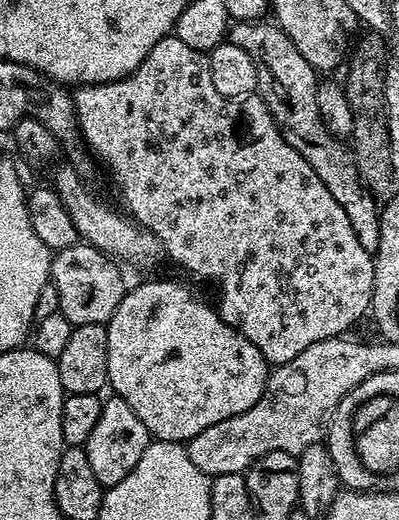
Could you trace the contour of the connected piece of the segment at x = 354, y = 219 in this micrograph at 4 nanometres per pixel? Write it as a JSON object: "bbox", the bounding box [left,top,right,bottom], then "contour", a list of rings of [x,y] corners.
{"bbox":[229,21,381,253],"contour":[[[271,21],[232,22],[229,41],[238,45],[240,49],[245,49],[245,53],[253,57],[260,80],[264,84],[272,83],[275,86],[275,92],[272,93],[271,99],[266,100],[266,105],[271,110],[279,131],[285,137],[285,141],[289,141],[289,145],[293,145],[293,149],[297,149],[297,153],[301,153],[301,157],[305,157],[305,161],[313,165],[313,173],[317,173],[317,177],[325,181],[325,189],[329,189],[337,205],[345,209],[345,217],[349,217],[349,225],[353,225],[353,233],[361,244],[361,249],[374,253],[379,247],[381,207],[375,196],[363,184],[350,146],[342,138],[332,135],[321,121],[321,113],[317,113],[319,83],[315,68],[309,65],[309,61],[305,61],[305,57],[301,57],[297,45],[289,41],[287,34]]]}

